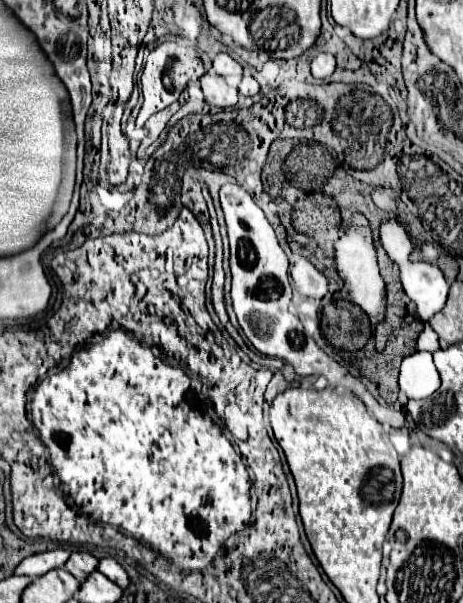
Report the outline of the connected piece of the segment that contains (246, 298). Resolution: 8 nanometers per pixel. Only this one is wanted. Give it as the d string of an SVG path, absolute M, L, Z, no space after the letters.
M223 185L221 187L221 207L225 213L227 235L231 243L231 301L239 325L247 339L257 351L269 357L285 359L293 365L297 375L325 375L331 387L351 389L359 399L363 399L371 417L382 424L405 424L405 415L395 409L375 401L369 391L359 387L359 381L333 361L315 341L305 341L301 321L289 313L291 303L291 285L289 285L289 259L281 249L277 235L267 221L265 213L257 207L253 197L241 185Z

